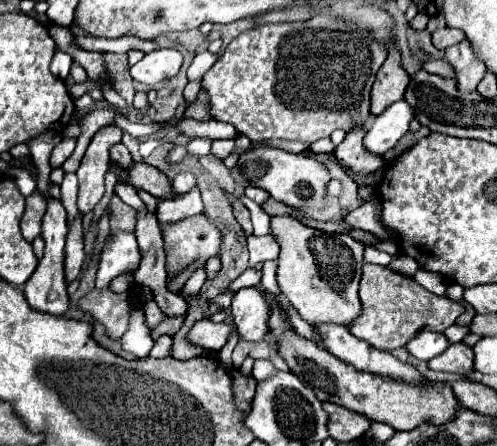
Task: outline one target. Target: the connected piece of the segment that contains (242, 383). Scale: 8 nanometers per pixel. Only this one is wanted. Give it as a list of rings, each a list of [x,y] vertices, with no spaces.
[[[232,370],[232,392],[234,392],[236,408],[242,412],[248,412],[252,406],[254,392],[256,392],[256,380],[244,378],[238,370]]]

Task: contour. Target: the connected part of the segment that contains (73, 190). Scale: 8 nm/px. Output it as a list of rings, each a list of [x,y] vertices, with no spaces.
[[[75,173],[66,174],[62,184],[60,185],[60,190],[61,202],[67,212],[67,225],[70,230],[70,226],[72,226],[72,222],[78,212],[78,179]]]

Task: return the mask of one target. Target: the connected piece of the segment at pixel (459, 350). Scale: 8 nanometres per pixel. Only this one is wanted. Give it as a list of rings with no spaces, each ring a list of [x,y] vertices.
[[[462,342],[452,344],[446,352],[442,352],[442,356],[436,356],[432,360],[432,368],[468,376],[470,372],[474,372],[474,352]]]

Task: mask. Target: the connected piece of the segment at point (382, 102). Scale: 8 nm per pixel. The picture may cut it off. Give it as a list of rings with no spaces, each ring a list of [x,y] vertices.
[[[392,46],[388,50],[388,58],[376,74],[376,82],[372,88],[372,112],[378,116],[390,104],[404,98],[404,92],[410,84],[410,74],[402,68],[400,50]]]

